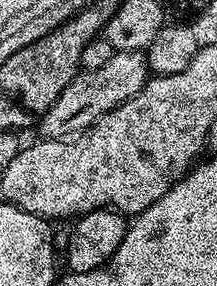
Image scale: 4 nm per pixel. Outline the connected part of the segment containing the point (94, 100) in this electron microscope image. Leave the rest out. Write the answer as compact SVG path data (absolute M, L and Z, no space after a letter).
M115 52L106 62L106 66L98 66L98 70L79 71L62 94L44 116L39 117L39 135L46 140L63 140L77 135L90 128L94 121L102 118L110 110L122 106L130 98L134 98L143 90L150 79L148 58L142 52Z

